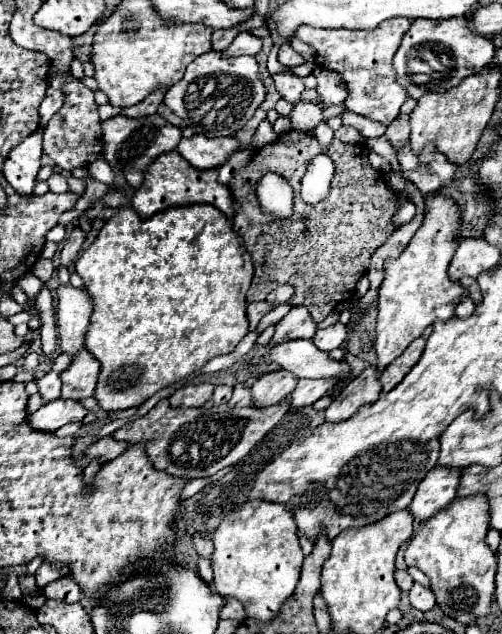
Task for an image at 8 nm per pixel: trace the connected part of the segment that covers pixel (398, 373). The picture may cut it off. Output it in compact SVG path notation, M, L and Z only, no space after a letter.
M417 338L413 340L407 350L389 366L381 372L381 384L383 384L383 392L389 392L393 390L393 386L397 386L397 382L401 382L401 378L419 362L421 354L423 354L423 348L425 348L425 338Z

